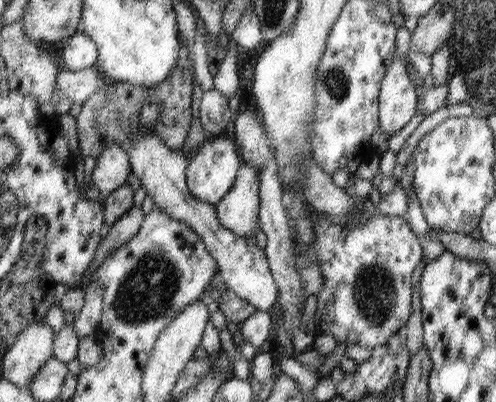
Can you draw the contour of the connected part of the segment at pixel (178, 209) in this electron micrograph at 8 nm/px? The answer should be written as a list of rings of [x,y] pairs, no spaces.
[[[153,133],[138,135],[134,140],[125,142],[126,152],[130,154],[130,168],[141,180],[146,194],[154,200],[155,207],[178,218],[191,226],[206,245],[219,266],[216,277],[227,285],[228,290],[244,301],[253,305],[258,311],[269,312],[277,303],[278,285],[271,273],[266,253],[256,246],[255,240],[235,235],[218,220],[217,210],[213,205],[199,200],[190,192],[186,180],[188,159],[185,152],[168,146],[159,136]]]

